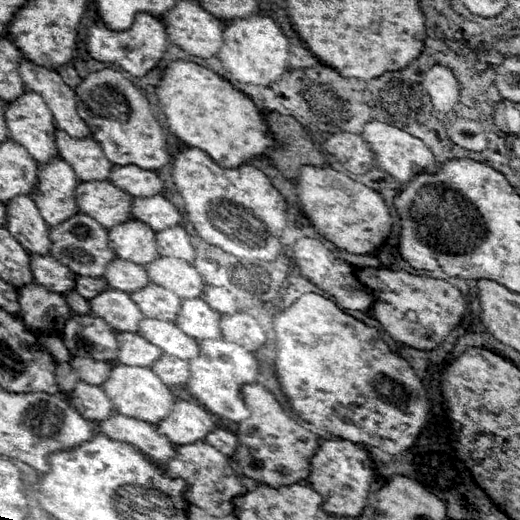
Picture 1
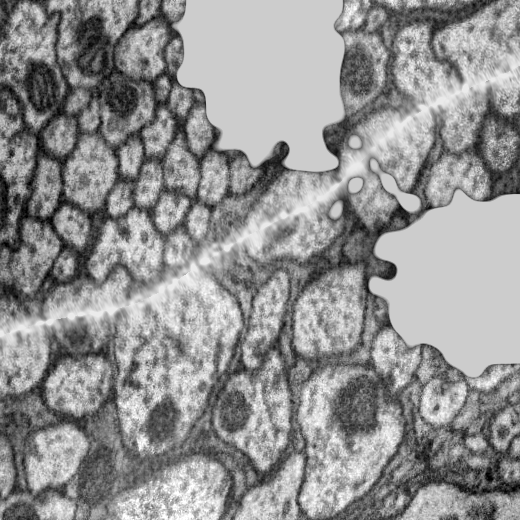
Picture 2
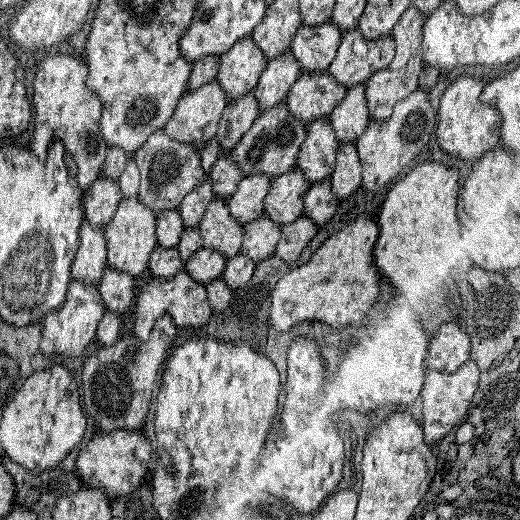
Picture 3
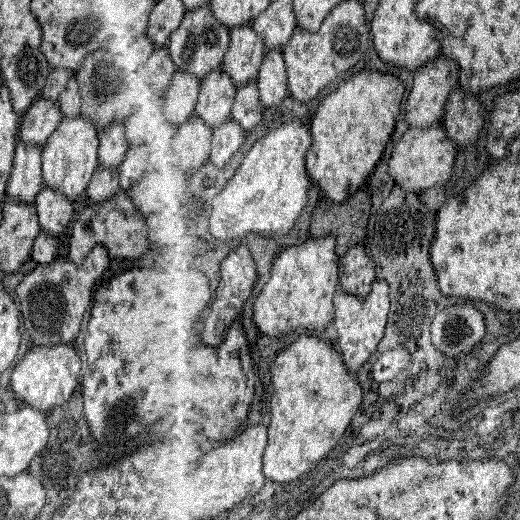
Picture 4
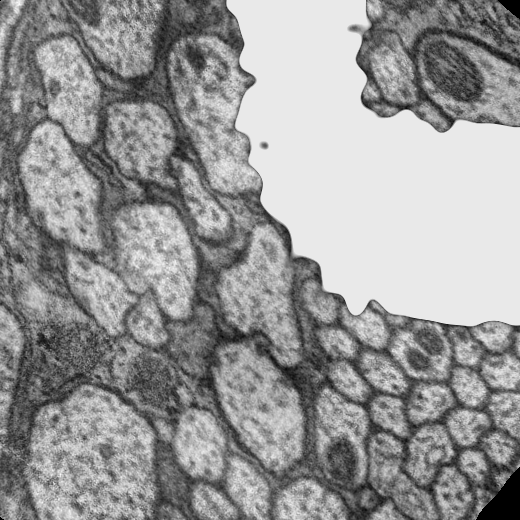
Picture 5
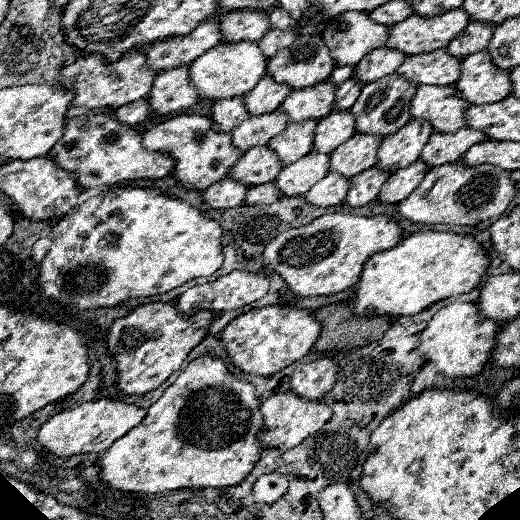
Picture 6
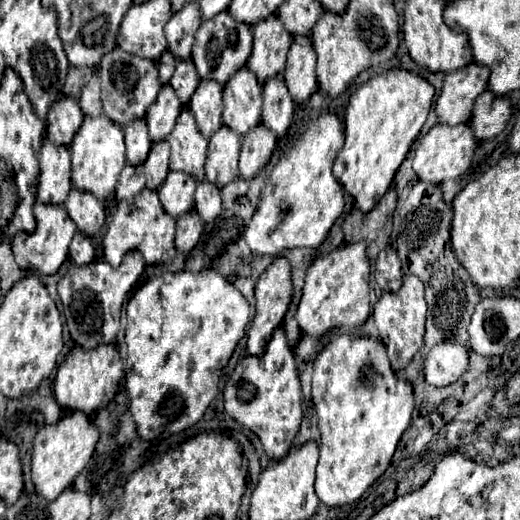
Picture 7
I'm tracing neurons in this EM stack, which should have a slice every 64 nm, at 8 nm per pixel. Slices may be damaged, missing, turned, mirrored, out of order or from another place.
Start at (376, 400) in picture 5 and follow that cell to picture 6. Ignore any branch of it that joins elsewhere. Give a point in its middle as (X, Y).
(441, 149)

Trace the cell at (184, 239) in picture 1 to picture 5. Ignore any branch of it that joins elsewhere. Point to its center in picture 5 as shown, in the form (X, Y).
(317, 301)

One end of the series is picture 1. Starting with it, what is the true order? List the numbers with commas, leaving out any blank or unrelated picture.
1, 6, 2, 7, 4, 3, 5

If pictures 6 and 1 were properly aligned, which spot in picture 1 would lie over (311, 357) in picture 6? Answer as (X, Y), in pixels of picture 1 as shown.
(336, 164)

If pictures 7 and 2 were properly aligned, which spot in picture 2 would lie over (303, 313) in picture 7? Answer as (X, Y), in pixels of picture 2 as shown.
(297, 339)

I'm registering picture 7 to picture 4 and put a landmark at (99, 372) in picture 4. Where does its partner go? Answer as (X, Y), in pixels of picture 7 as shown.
(141, 375)

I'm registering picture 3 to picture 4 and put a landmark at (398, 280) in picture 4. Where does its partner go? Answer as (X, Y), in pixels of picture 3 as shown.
(492, 355)

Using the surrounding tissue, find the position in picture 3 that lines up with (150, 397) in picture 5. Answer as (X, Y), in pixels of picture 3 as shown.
(507, 310)

